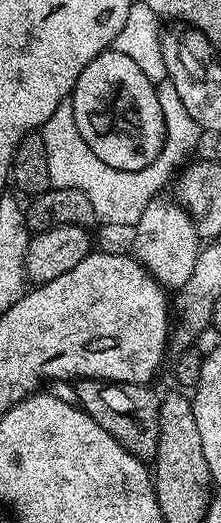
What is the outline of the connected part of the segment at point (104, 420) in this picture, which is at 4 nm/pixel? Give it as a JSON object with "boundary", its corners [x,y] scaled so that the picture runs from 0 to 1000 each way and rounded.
{"boundary":[[[371,723],[339,732],[357,778],[407,793],[407,797],[493,828],[575,862],[620,878],[656,885],[683,885],[701,880],[710,847],[724,843],[724,753],[706,753],[688,738],[629,734],[566,734],[557,730],[484,730],[421,727],[412,723]]]}

